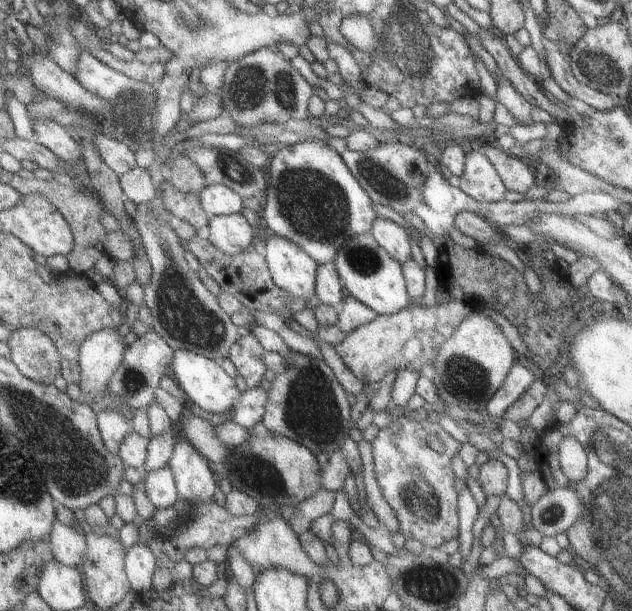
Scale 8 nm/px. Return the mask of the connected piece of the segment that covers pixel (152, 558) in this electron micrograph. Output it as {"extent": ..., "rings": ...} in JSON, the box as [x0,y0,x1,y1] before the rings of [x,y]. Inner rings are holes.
{"extent":[124,543,157,595],"rings":[[[136,543],[127,548],[124,571],[134,593],[142,595],[142,593],[150,591],[152,588],[151,579],[157,564],[156,556],[143,543]]]}

